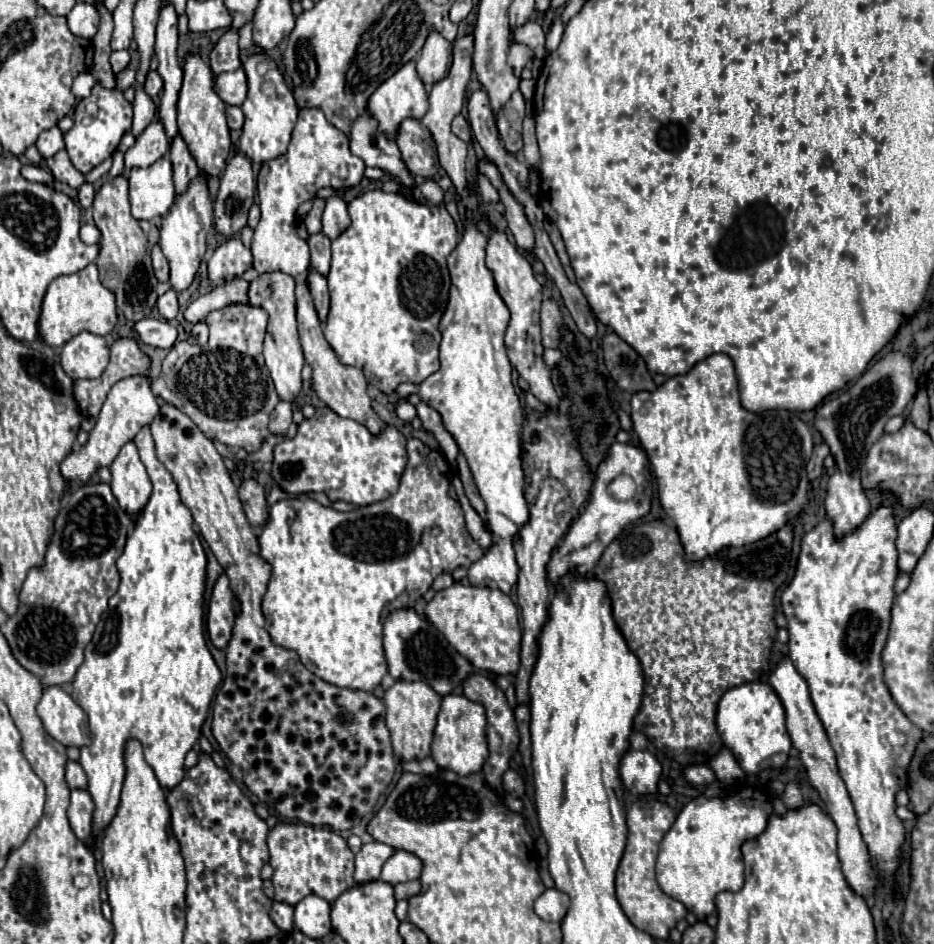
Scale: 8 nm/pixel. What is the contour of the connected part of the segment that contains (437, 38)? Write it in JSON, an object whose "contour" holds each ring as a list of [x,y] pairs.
{"contour":[[[430,32],[420,52],[420,58],[416,60],[418,78],[424,84],[432,86],[446,76],[448,68],[450,68],[450,42],[444,40],[438,32]]]}

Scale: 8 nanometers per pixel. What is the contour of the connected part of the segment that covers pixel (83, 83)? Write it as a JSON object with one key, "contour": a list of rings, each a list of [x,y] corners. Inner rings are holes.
{"contour":[[[82,72],[74,78],[72,84],[72,94],[76,98],[86,98],[86,94],[90,94],[90,86],[92,86],[92,76],[88,72]]]}

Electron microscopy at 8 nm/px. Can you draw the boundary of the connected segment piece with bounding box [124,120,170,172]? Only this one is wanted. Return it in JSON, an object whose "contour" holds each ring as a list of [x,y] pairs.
{"contour":[[[154,120],[154,122],[136,138],[136,144],[124,154],[126,172],[130,172],[130,170],[136,168],[136,166],[146,168],[146,166],[154,164],[158,158],[166,156],[168,146],[170,146],[170,142],[168,142],[164,124],[162,124],[160,120]]]}

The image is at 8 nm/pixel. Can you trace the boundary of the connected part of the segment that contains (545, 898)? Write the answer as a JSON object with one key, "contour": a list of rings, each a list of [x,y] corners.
{"contour":[[[548,888],[534,902],[534,910],[542,920],[562,922],[562,918],[566,916],[566,910],[568,910],[568,896],[556,888]]]}

